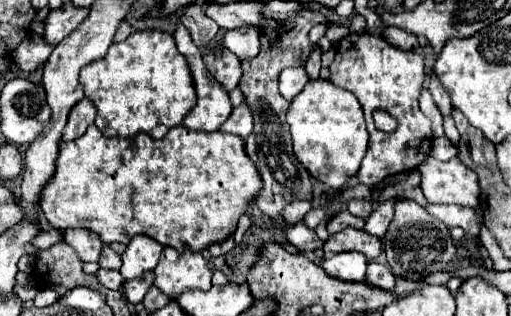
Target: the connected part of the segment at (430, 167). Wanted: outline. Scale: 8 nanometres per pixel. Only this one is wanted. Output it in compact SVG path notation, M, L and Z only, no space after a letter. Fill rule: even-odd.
M426 157L418 169L422 173L422 191L430 203L454 203L470 209L480 205L478 177L458 157L446 163Z

